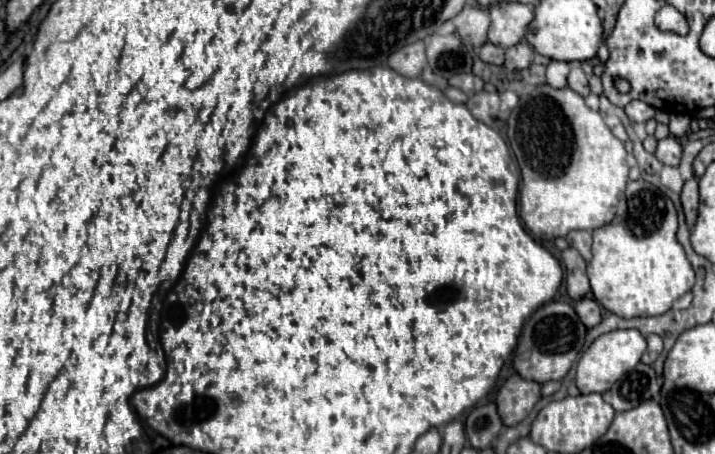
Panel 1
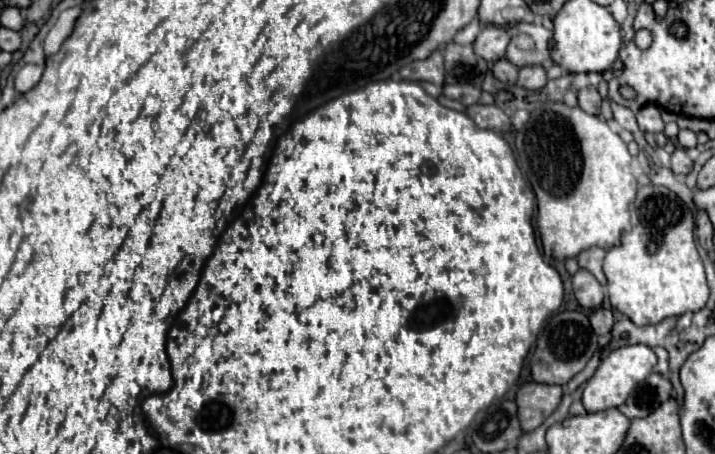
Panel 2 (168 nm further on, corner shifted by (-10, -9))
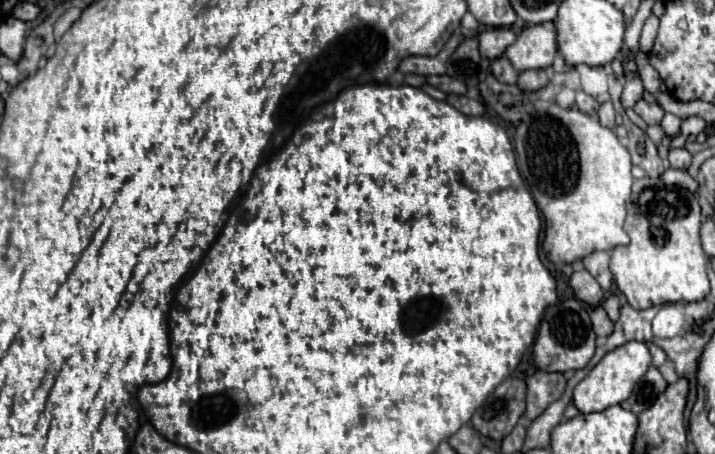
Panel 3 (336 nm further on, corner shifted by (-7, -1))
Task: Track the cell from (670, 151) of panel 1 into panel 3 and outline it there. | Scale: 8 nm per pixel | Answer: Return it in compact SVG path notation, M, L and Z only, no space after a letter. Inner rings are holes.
M672 148L668 154L668 160L672 168L688 168L692 162L692 156L686 148Z

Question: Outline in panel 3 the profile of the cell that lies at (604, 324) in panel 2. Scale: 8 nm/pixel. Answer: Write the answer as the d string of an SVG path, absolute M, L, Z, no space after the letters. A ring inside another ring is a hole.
M596 306L590 310L590 318L592 318L592 326L594 326L594 332L596 336L608 336L612 332L612 322L608 318L608 314L604 312L602 306Z

